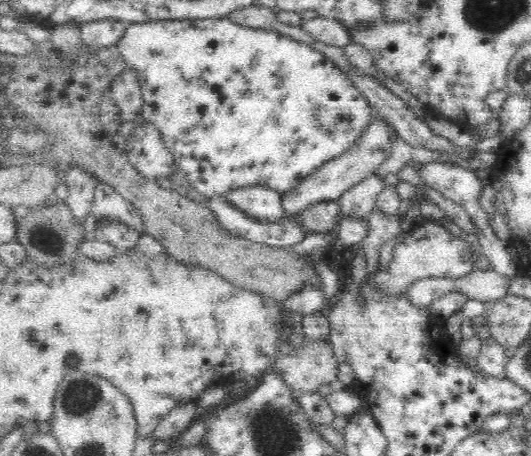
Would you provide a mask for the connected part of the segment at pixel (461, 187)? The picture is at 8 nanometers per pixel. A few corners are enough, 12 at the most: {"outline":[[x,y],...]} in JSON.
{"outline":[[454,163],[419,164],[418,175],[474,225],[488,221],[477,172]]}

